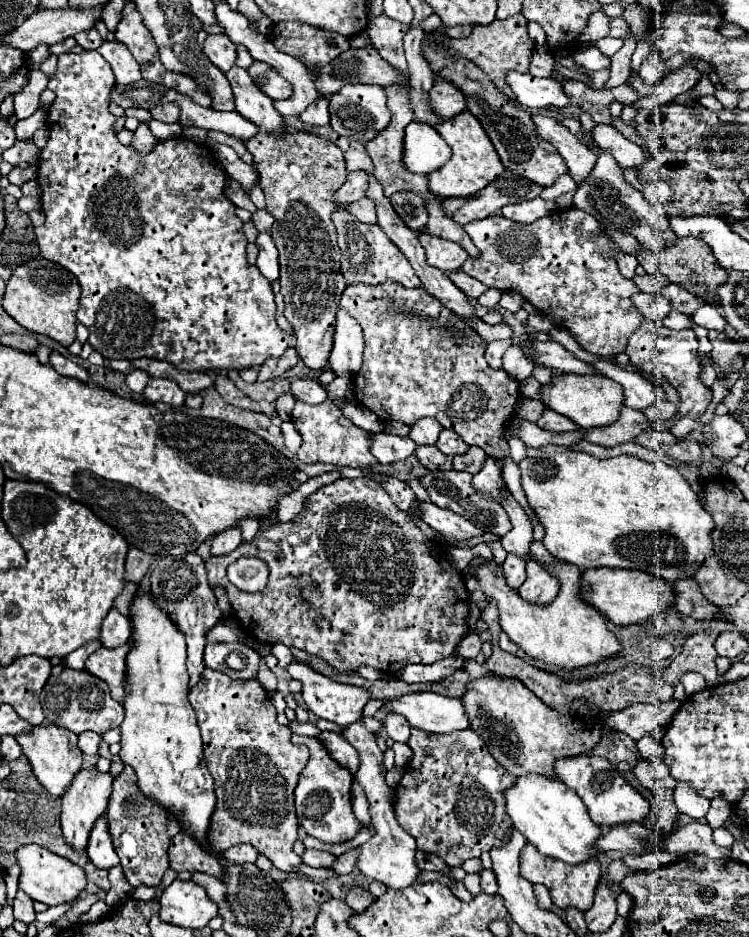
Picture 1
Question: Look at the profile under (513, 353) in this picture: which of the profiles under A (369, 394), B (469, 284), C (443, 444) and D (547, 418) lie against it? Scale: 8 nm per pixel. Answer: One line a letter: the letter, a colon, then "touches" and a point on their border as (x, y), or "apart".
A: touches (510, 375)
B: apart
C: apart
D: apart

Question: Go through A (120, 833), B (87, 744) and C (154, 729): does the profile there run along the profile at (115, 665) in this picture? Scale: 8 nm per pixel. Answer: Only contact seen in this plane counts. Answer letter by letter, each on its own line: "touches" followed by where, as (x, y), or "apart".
A: apart
B: apart
C: touches (125, 672)

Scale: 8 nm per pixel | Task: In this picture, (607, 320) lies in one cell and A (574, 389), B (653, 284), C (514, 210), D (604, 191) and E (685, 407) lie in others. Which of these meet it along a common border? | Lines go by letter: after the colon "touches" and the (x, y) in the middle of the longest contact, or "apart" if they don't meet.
A: apart
B: touches (635, 284)
C: touches (527, 223)
D: touches (590, 214)
E: touches (631, 334)

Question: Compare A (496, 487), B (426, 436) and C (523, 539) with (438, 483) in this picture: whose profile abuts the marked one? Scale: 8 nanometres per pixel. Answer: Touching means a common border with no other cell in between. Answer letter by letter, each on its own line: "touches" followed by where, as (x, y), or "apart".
A: touches (484, 492)
B: apart
C: touches (509, 519)

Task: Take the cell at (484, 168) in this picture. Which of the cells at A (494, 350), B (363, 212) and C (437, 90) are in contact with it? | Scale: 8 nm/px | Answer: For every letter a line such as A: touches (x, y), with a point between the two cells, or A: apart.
A: apart
B: apart
C: touches (455, 114)

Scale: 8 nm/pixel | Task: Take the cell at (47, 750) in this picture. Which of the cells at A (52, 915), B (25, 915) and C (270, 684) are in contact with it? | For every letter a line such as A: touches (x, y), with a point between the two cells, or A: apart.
A: apart
B: apart
C: apart

